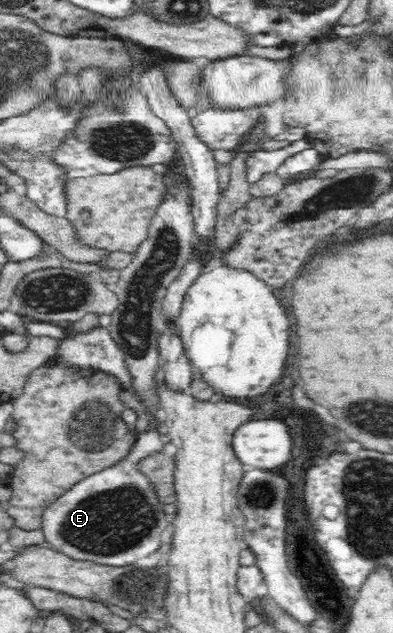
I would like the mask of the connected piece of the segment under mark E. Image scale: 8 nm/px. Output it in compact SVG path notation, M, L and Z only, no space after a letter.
M157 428L136 434L133 447L123 461L77 481L66 490L64 496L60 496L58 500L52 501L50 506L45 507L42 510L44 514L41 517L41 529L48 546L74 560L113 567L132 566L140 558L146 558L153 552L157 552L162 545L162 532L169 522L166 521L163 511L164 504L159 501L155 488L138 464L151 454L160 452L166 440Z

